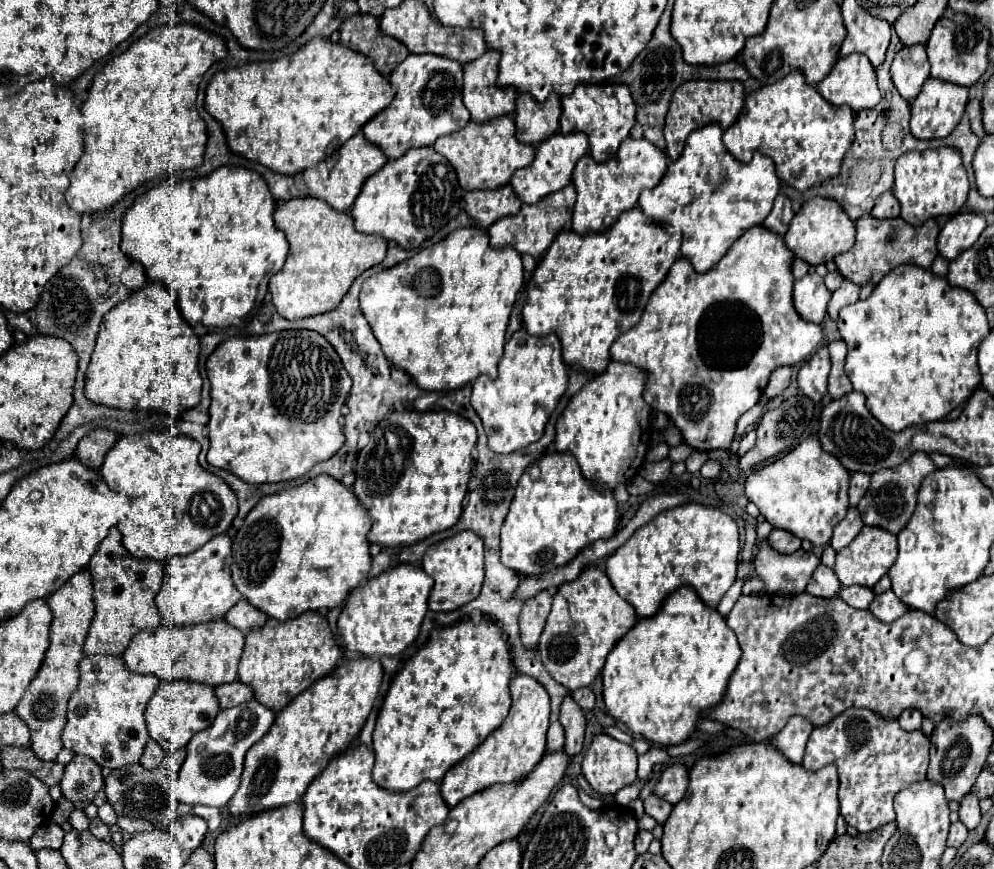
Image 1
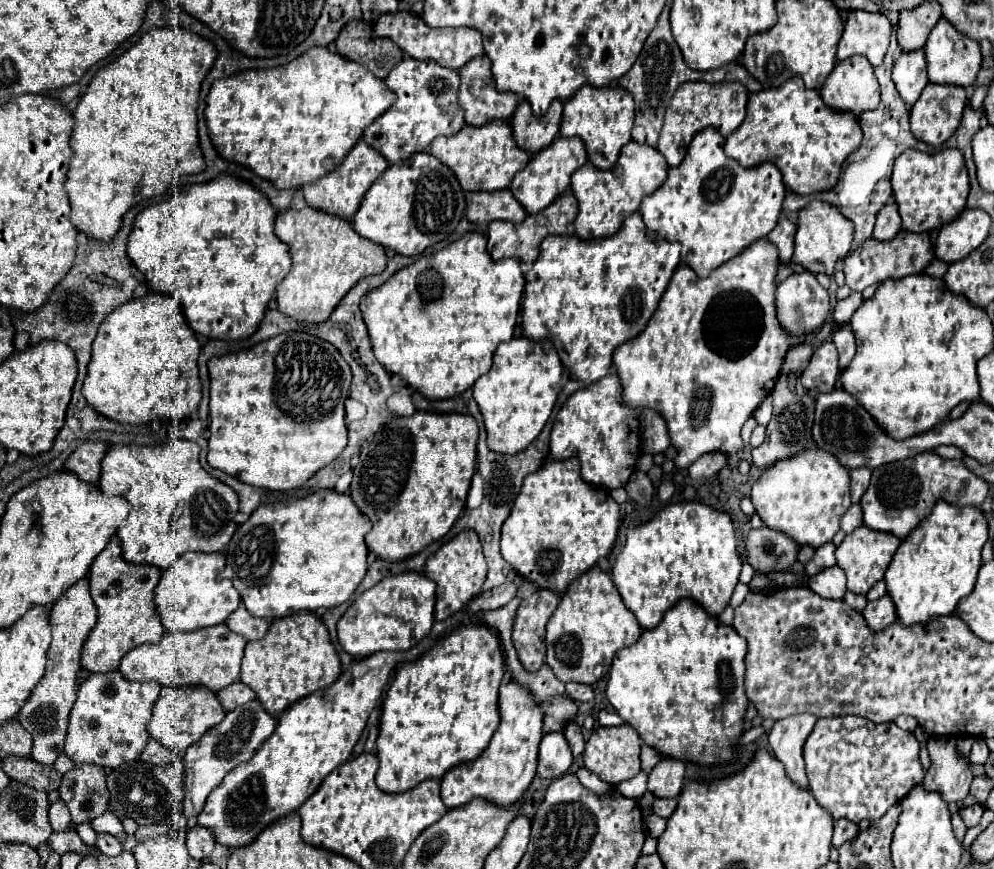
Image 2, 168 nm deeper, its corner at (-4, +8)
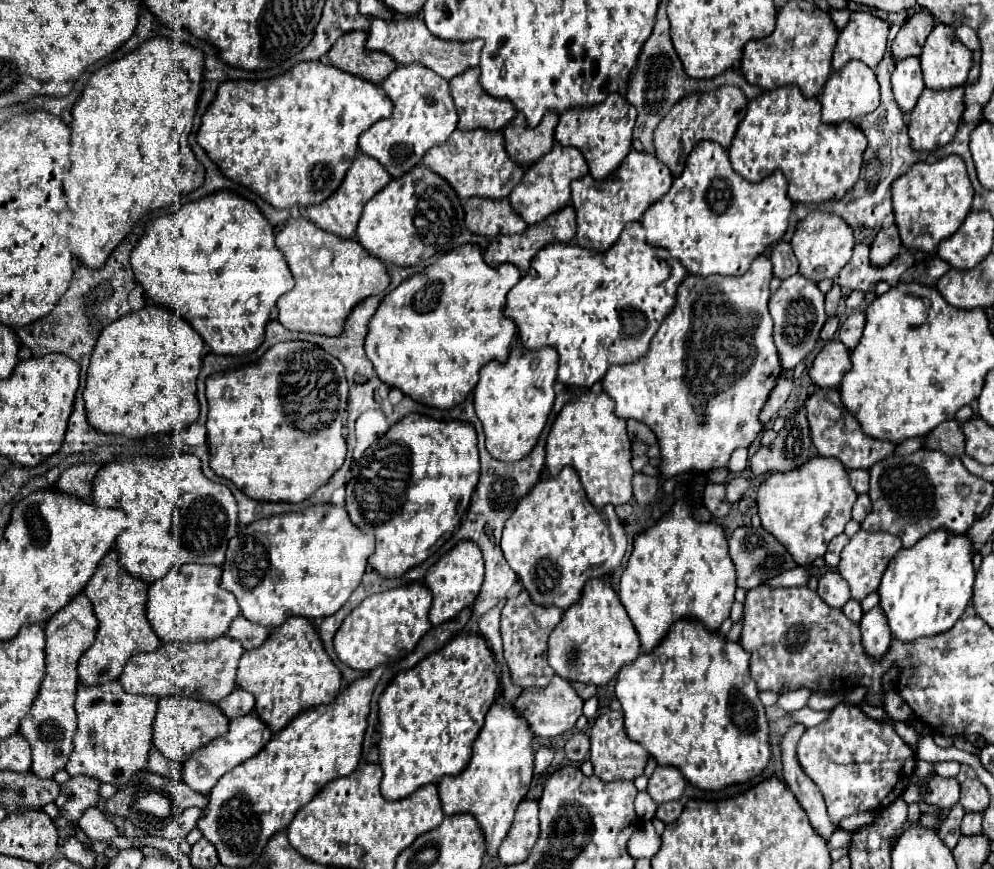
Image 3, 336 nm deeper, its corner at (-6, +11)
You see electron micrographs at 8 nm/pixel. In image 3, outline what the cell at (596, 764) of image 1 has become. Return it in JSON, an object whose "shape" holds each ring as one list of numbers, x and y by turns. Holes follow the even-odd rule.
{"shape":[[606,712,600,714,592,726,590,734,590,760,594,764,594,774,602,782,612,782,612,780,634,780,644,774,644,766,648,762,646,750,638,744,632,742,626,732,624,732,624,720,622,712]]}

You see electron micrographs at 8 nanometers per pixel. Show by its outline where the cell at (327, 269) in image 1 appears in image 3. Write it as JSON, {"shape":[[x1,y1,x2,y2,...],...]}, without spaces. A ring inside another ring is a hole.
{"shape":[[290,218,276,234,276,246,282,250,294,276,294,288,278,300,278,322,286,330,338,336,350,312,370,296,388,288,386,266,370,256,356,240,344,240,326,234,306,218]]}

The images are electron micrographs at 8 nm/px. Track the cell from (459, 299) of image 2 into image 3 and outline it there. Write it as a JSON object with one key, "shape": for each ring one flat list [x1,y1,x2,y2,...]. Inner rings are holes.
{"shape":[[464,244,440,256,422,274,404,280,382,300,368,324,366,356,372,360,378,378,386,386,398,388,412,400,432,408,446,410,464,402,478,382,478,370,486,362,506,362,508,358,516,326,504,316,504,306,506,294,518,284,518,280,520,272,514,264,502,264,490,270,482,260,480,248,474,244]]}

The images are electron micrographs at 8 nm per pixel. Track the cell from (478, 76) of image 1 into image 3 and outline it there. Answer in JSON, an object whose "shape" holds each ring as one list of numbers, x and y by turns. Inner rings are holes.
{"shape":[[480,68,454,76,448,86,458,112,458,130,502,130,516,114,510,100,490,98,478,82]]}

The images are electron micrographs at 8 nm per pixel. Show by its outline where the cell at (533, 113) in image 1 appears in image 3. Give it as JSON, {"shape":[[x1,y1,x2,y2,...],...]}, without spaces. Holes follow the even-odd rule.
{"shape":[[546,112,536,128,528,128,526,118,522,118,522,114,516,114,510,124,502,130,510,160,518,162,522,168,528,168,538,158,542,158,554,146,556,124,556,112]]}

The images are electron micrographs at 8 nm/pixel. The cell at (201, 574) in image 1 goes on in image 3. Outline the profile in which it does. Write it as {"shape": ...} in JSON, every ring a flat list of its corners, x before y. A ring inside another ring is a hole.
{"shape":[[186,564,176,578,164,576,148,590,146,616,156,636,164,642,210,642,226,634,230,622,240,616,234,594,220,588,220,566]]}

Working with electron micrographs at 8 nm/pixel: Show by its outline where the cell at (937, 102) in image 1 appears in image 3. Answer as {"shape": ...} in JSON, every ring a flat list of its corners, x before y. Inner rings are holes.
{"shape":[[950,88,950,90,924,90,918,98,918,104,910,112,910,124,908,124,908,136,912,142,912,148,918,152,930,152,934,148,942,148,948,142,952,142,960,120,964,112,964,88]]}

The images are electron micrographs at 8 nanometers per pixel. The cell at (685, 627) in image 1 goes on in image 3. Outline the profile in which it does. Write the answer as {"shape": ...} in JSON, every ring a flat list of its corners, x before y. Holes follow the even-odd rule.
{"shape":[[682,620,676,622,670,632,666,634,666,638,660,642,660,646,652,652,652,654,642,654,640,658,636,658,632,664,624,666,618,674,618,682,616,682,616,698,622,704,624,710,624,726,626,726,626,734,634,740,640,742,648,754,656,760,658,766,678,766,678,770,682,770,684,778,706,792,718,792,724,790,728,786,736,786,736,784,744,784,748,780,752,780,754,776,762,774,764,768,770,762,770,728,768,728,768,718,766,718,766,710,758,698,758,688,756,682,750,676,748,670,748,662,750,662,750,654,738,644,738,642,726,642,720,634,706,630,700,622,696,620]]}

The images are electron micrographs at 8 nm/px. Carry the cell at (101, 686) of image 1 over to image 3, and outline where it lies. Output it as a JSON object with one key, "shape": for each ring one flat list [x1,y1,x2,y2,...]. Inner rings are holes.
{"shape":[[118,680,100,686,78,686,76,694,78,732,74,736,74,752,66,764,70,776,96,778,102,784,114,784,118,790,132,776,146,770,148,752,152,748,152,720,156,714,156,698,134,696,122,690]]}

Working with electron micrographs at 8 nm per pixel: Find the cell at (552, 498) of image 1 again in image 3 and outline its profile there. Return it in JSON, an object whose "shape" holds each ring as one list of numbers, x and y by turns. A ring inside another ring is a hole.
{"shape":[[564,468,556,478,542,478,528,496,522,498,514,514,506,520,500,546,506,562,518,574,520,584,530,594,532,602,538,606,558,606,560,610,566,610,580,600,582,588,590,578,602,578,620,568,626,554,626,534,614,508,594,508,584,494,578,474,572,468]]}

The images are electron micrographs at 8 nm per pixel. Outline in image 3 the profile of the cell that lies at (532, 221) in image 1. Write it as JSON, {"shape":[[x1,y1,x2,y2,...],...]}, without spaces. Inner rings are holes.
{"shape":[[566,206,560,212,550,214,546,220,542,220,542,222,538,222,534,226,528,226,524,234,518,234,518,236,498,236,498,238,494,238,490,242,490,246,486,248,486,252,484,252,484,262,490,268,498,268,500,264,510,262,510,264,514,264,520,270,520,274,526,274,530,270,530,262,534,260,534,256,536,256,536,252,540,248,544,248,548,244,554,244,554,242,568,244,568,242,572,242,574,234,576,234,576,212,574,212,572,206]]}

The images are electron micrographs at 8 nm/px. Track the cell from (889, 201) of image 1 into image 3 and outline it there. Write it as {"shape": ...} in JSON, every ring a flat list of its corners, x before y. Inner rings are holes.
{"shape":[[882,228,878,236,872,242,872,252,870,252,870,262,876,266,888,266,894,262,894,258,900,254,900,238,898,238,898,228]]}

